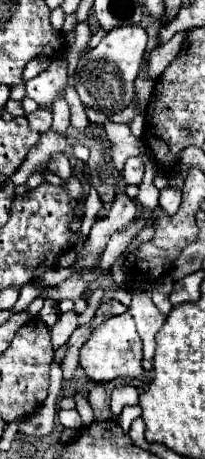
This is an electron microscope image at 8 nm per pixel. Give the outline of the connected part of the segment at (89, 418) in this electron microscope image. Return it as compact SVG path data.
M76 393L76 395L74 395L74 399L76 399L76 409L78 409L80 417L82 417L82 427L86 427L86 425L94 423L96 419L94 419L94 411L92 411L92 407L90 407L88 399L86 399L86 397L82 397L80 393Z

